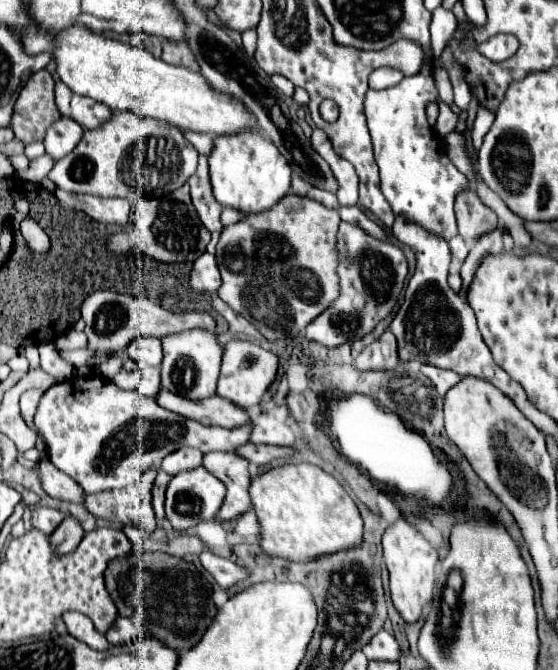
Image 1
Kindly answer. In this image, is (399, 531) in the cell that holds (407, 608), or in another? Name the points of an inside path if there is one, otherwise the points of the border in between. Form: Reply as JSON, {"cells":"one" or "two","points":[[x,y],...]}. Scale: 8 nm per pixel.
{"cells":"one","points":[[412,573]]}

